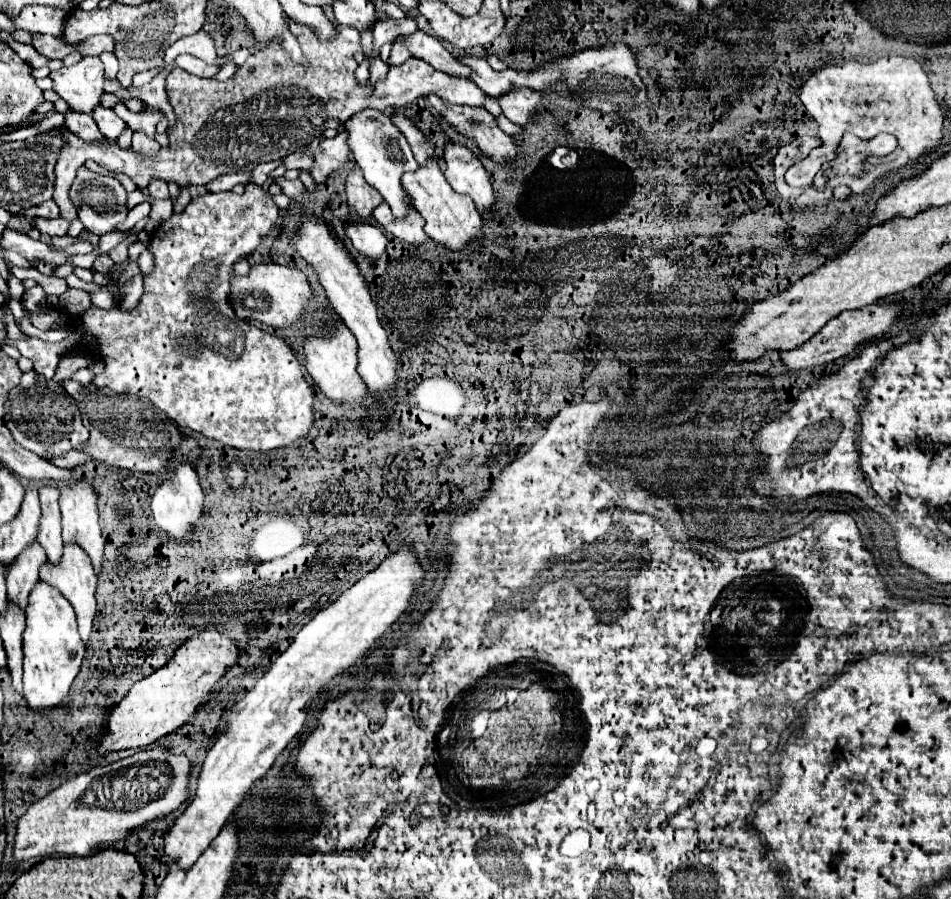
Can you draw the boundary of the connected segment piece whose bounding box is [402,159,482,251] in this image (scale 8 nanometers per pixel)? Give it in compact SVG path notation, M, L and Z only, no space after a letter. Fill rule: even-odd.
M428 159L416 171L404 173L402 175L402 185L404 185L406 193L412 197L416 211L426 221L426 225L424 225L426 235L432 237L434 241L442 243L444 247L448 247L452 251L458 251L460 247L468 245L470 239L482 235L482 217L476 211L472 199L464 197L464 195L460 195L460 193L456 193L452 189L452 185L446 181L446 177L440 171L440 167L438 167L436 161Z

